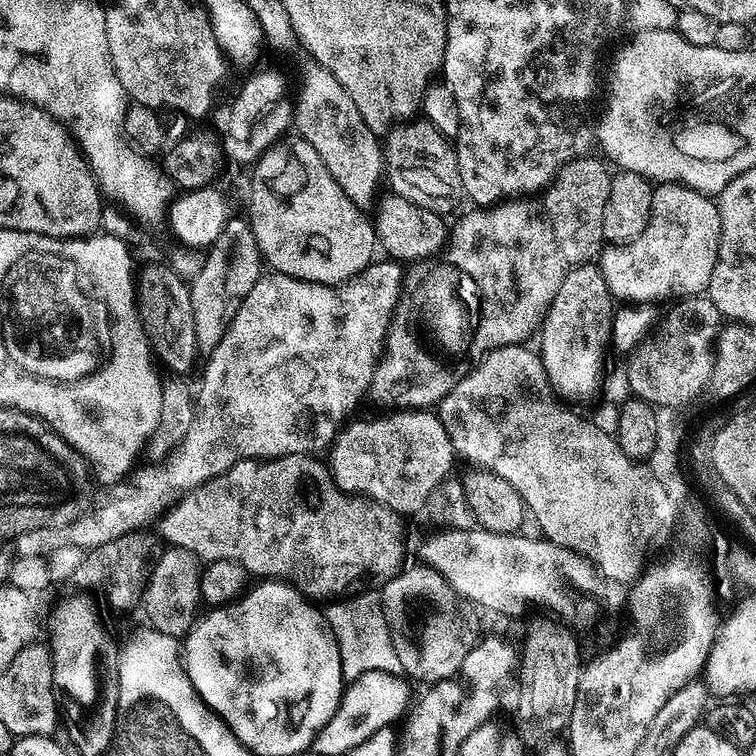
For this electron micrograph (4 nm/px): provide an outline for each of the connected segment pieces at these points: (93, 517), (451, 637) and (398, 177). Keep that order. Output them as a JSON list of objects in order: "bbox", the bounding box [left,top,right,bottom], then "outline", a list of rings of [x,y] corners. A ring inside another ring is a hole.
[{"bbox":[14,258,402,558],"outline":[[[391,258],[383,259],[377,259],[369,264],[367,268],[362,269],[357,276],[341,284],[315,284],[314,282],[306,282],[293,276],[287,276],[281,272],[269,271],[267,274],[262,274],[258,278],[258,282],[254,282],[250,294],[246,294],[246,298],[242,298],[242,306],[238,306],[238,314],[234,314],[234,322],[230,322],[226,334],[222,336],[222,342],[218,342],[218,346],[207,353],[206,360],[208,360],[208,365],[204,368],[204,377],[200,380],[200,389],[197,387],[194,392],[196,413],[190,422],[190,430],[186,434],[186,438],[182,438],[180,445],[169,456],[165,456],[163,460],[145,463],[143,465],[145,468],[137,467],[135,471],[125,476],[124,479],[117,480],[115,484],[105,491],[108,493],[101,500],[99,497],[88,511],[82,513],[78,518],[74,518],[74,522],[70,522],[66,526],[54,526],[53,528],[43,528],[42,530],[26,530],[26,534],[22,534],[14,542],[15,555],[31,556],[33,558],[38,558],[39,556],[51,557],[53,555],[52,552],[60,552],[63,548],[94,550],[98,546],[106,546],[106,542],[114,542],[114,538],[122,538],[127,532],[138,532],[147,529],[151,520],[152,523],[159,521],[160,517],[173,504],[178,503],[186,493],[193,492],[195,488],[210,482],[215,476],[220,476],[226,470],[230,470],[230,466],[234,466],[240,460],[263,462],[273,460],[279,456],[285,456],[286,454],[320,454],[323,448],[325,451],[332,441],[335,440],[337,434],[340,433],[340,429],[344,427],[349,417],[353,415],[351,412],[359,406],[360,399],[364,396],[364,391],[368,392],[371,387],[372,371],[376,368],[377,359],[381,355],[382,347],[388,334],[388,325],[392,323],[392,314],[396,310],[397,301],[400,300],[402,287],[401,265]]]},{"bbox":[378,566,481,686],"outline":[[[427,566],[419,567],[405,567],[393,580],[386,582],[384,587],[379,589],[378,595],[380,605],[384,607],[386,622],[392,631],[394,650],[398,650],[400,672],[413,681],[425,680],[425,685],[431,686],[439,680],[451,680],[459,672],[466,654],[470,654],[481,635],[480,620],[476,617],[477,609],[464,597],[459,596],[450,586],[450,582],[442,578],[442,574]]]},{"bbox":[382,118,464,214],"outline":[[[416,118],[411,122],[397,123],[388,129],[386,139],[382,144],[386,180],[392,183],[391,191],[395,195],[420,208],[441,214],[448,214],[462,200],[464,187],[462,174],[458,174],[456,149],[449,137],[441,134],[427,119]]]}]

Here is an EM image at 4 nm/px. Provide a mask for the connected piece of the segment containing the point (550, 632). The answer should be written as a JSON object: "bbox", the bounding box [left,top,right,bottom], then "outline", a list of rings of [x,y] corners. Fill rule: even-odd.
{"bbox":[515,615,582,742],"outline":[[[547,615],[540,616],[537,620],[532,620],[528,624],[528,629],[524,632],[524,652],[522,648],[522,655],[518,660],[518,680],[520,676],[520,693],[516,696],[516,728],[515,731],[518,733],[521,740],[525,742],[531,742],[531,740],[540,740],[536,742],[544,742],[552,736],[555,732],[563,733],[567,729],[568,723],[570,722],[570,714],[574,710],[574,702],[576,701],[576,695],[580,693],[578,690],[578,682],[580,681],[580,670],[582,667],[582,659],[580,660],[580,648],[576,645],[573,629],[565,626],[559,619],[549,618]]]}

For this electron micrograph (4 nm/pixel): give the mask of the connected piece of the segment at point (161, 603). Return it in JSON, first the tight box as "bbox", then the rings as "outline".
{"bbox":[142,547,202,638],"outline":[[[165,547],[160,555],[155,557],[152,573],[144,591],[142,613],[144,612],[145,618],[148,619],[145,620],[147,627],[177,638],[187,636],[202,612],[201,573],[202,561],[190,550]]]}

